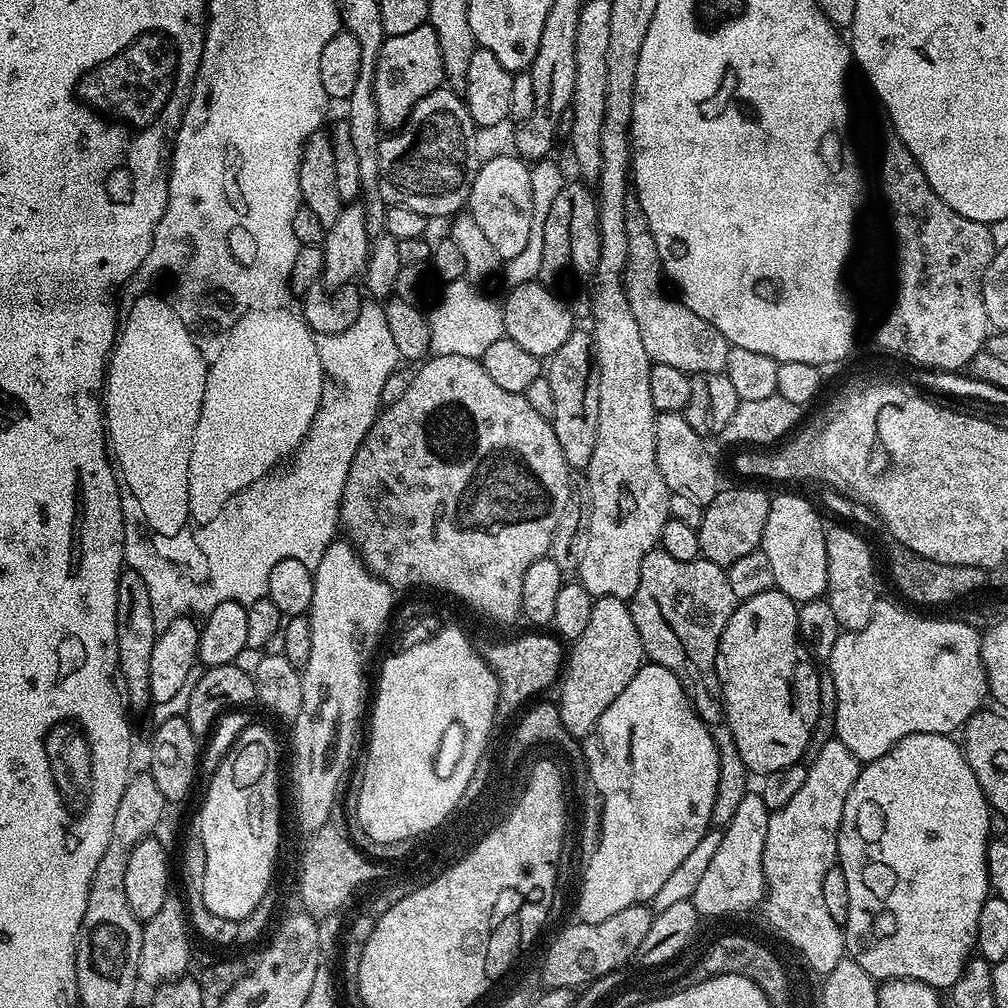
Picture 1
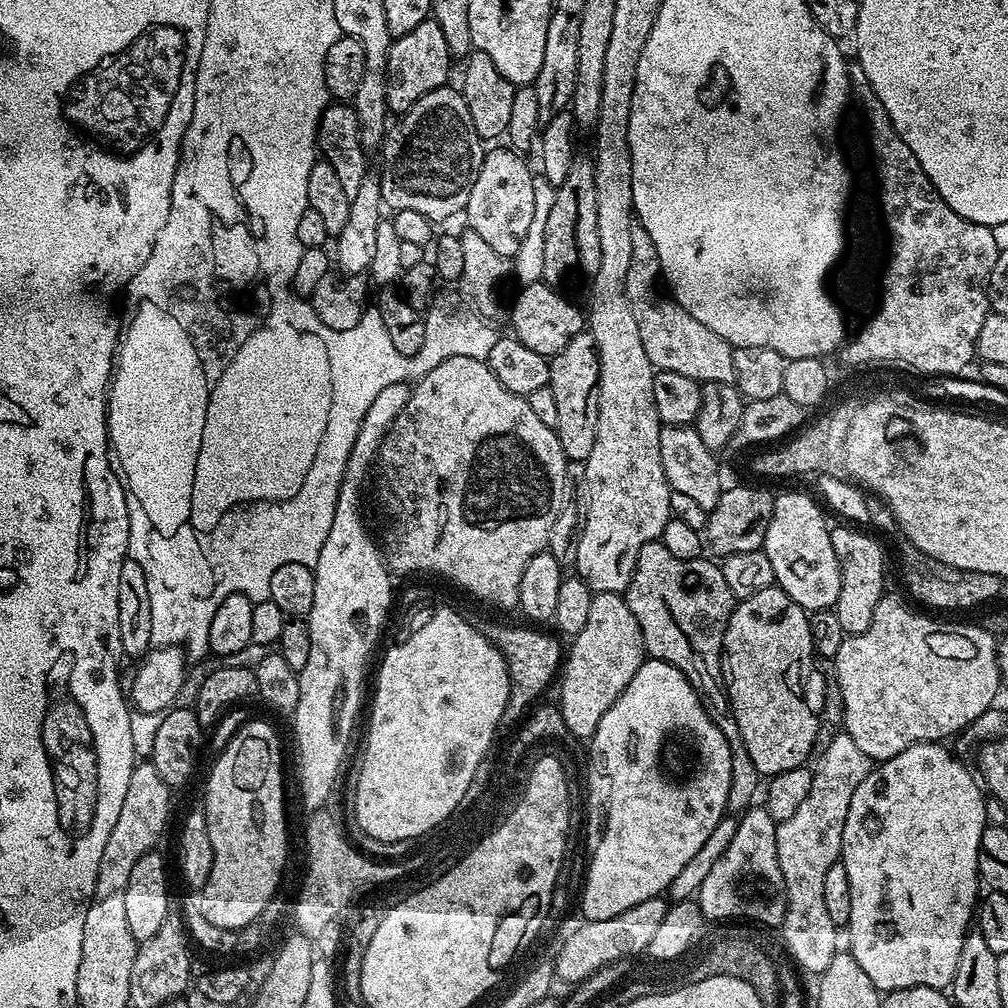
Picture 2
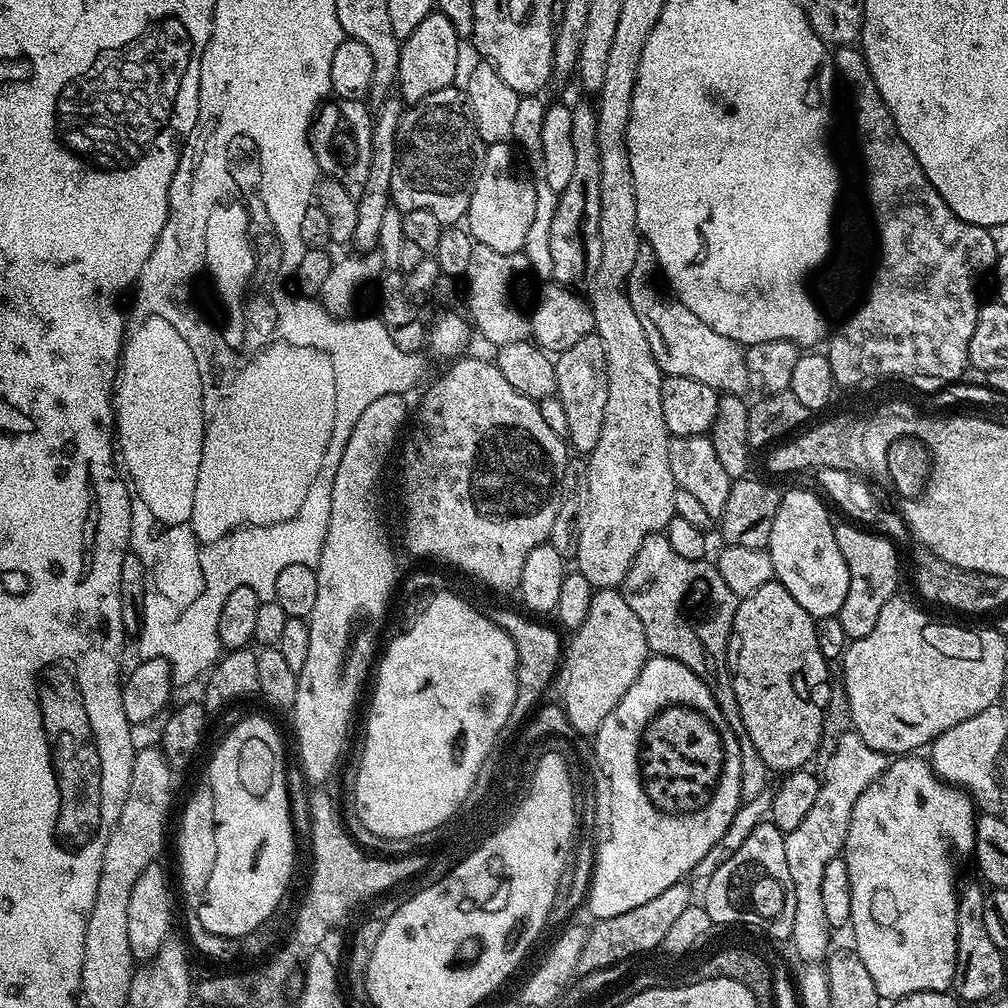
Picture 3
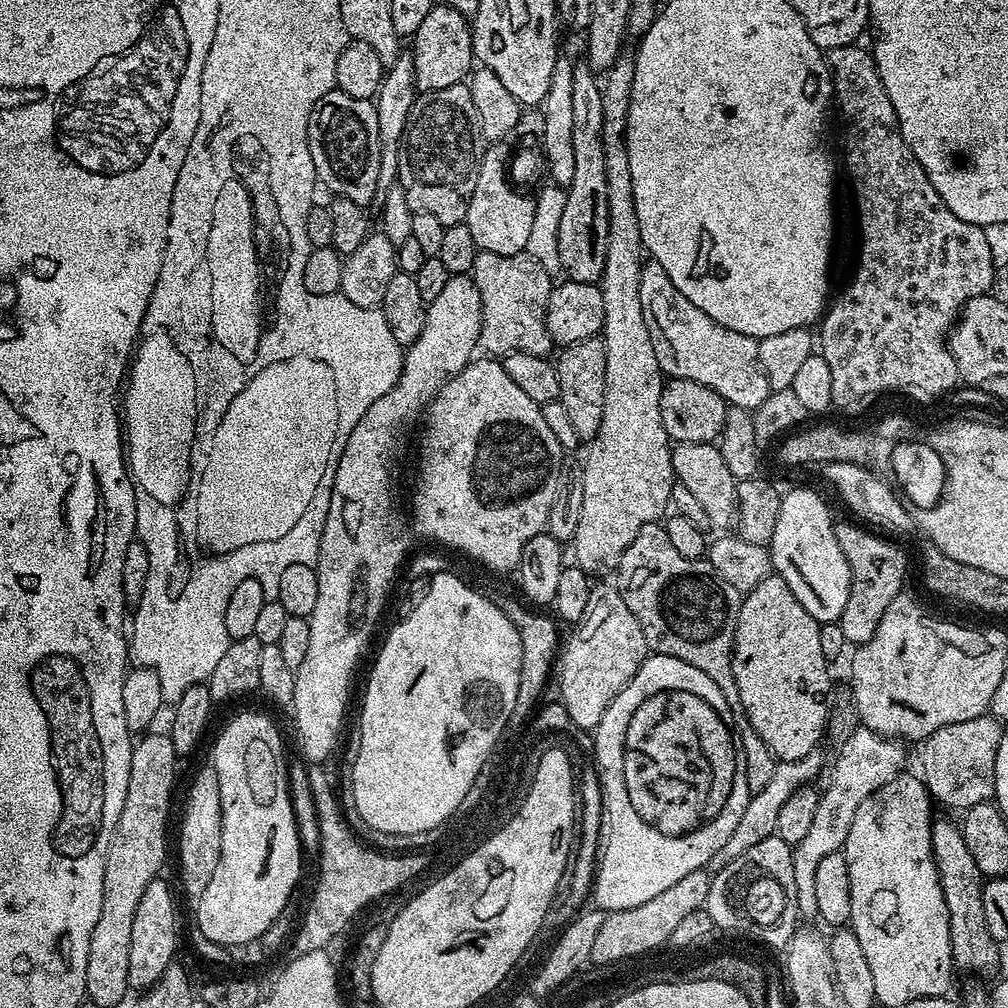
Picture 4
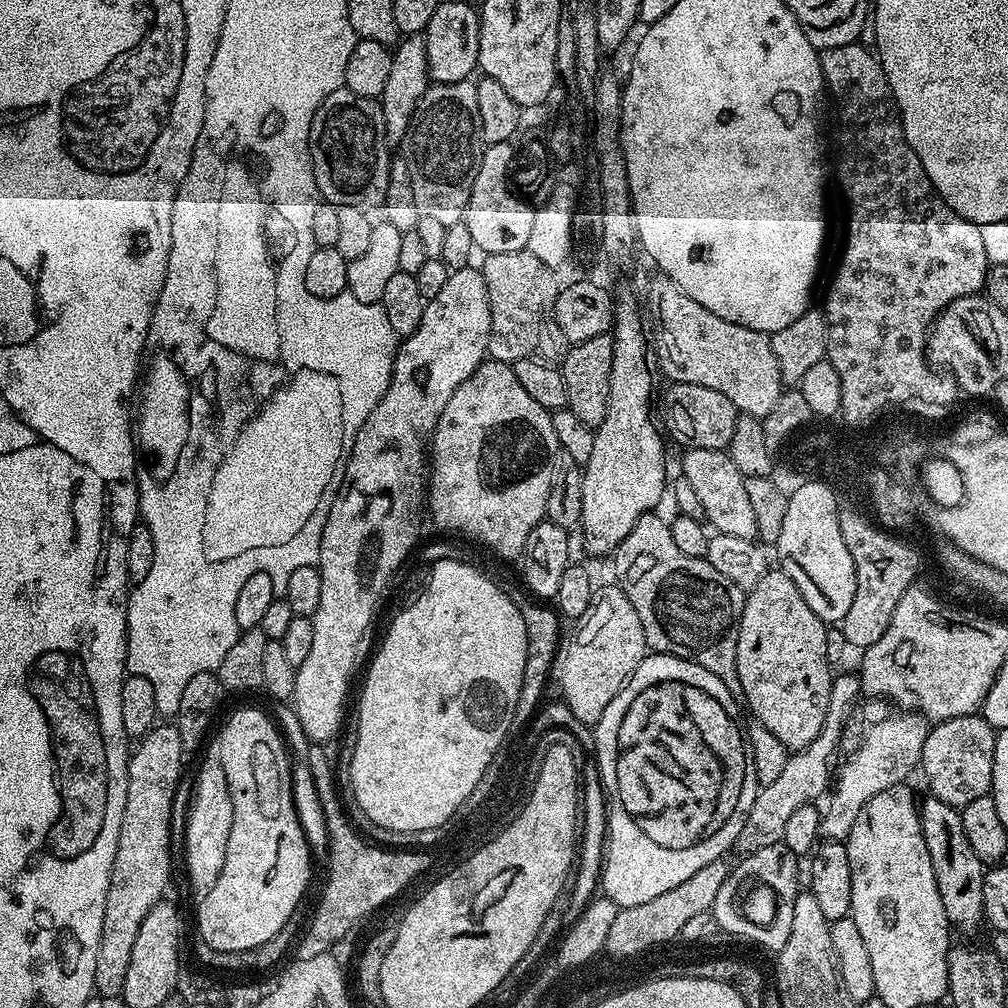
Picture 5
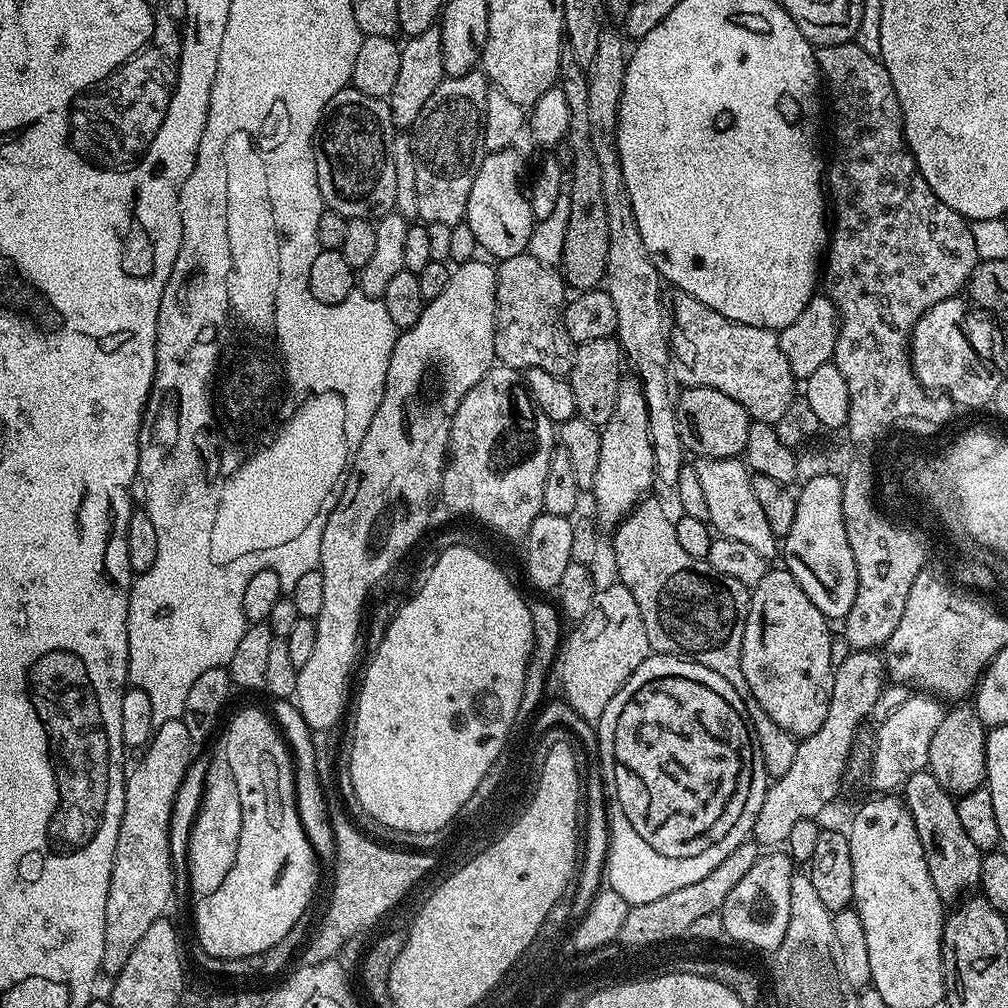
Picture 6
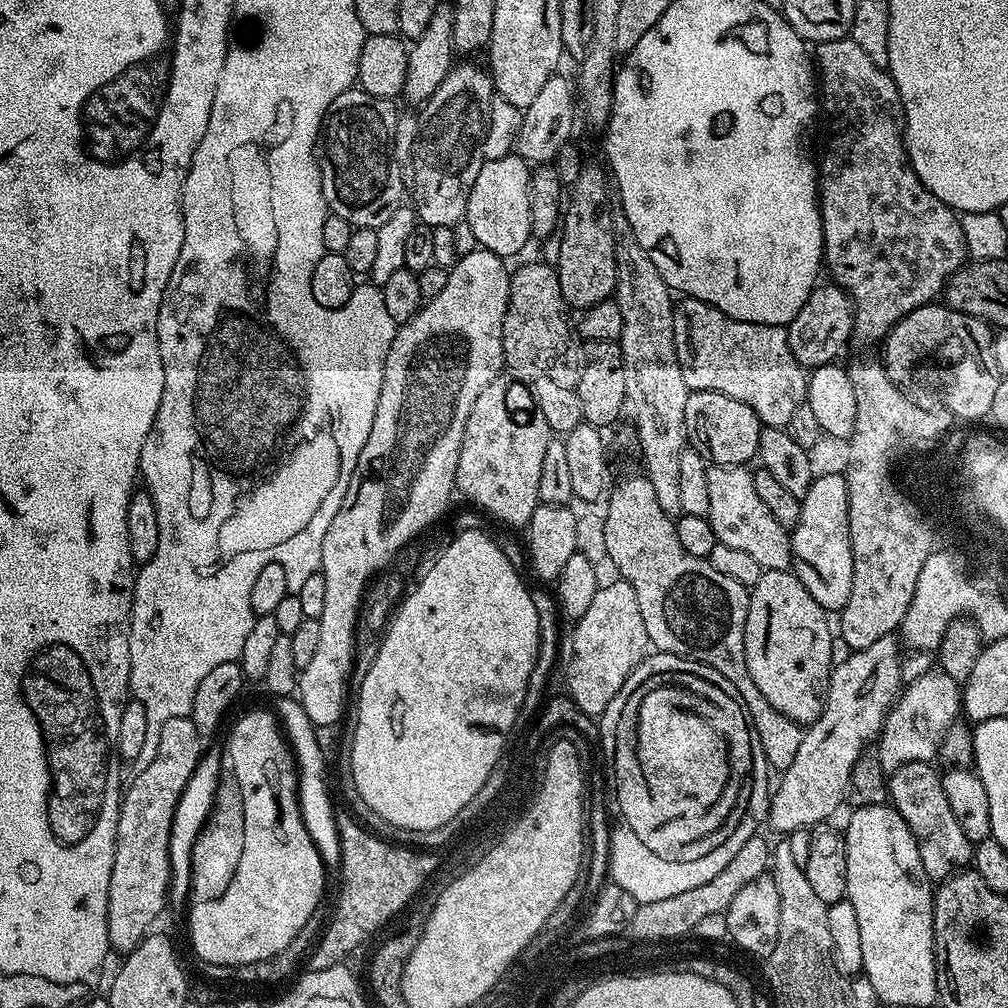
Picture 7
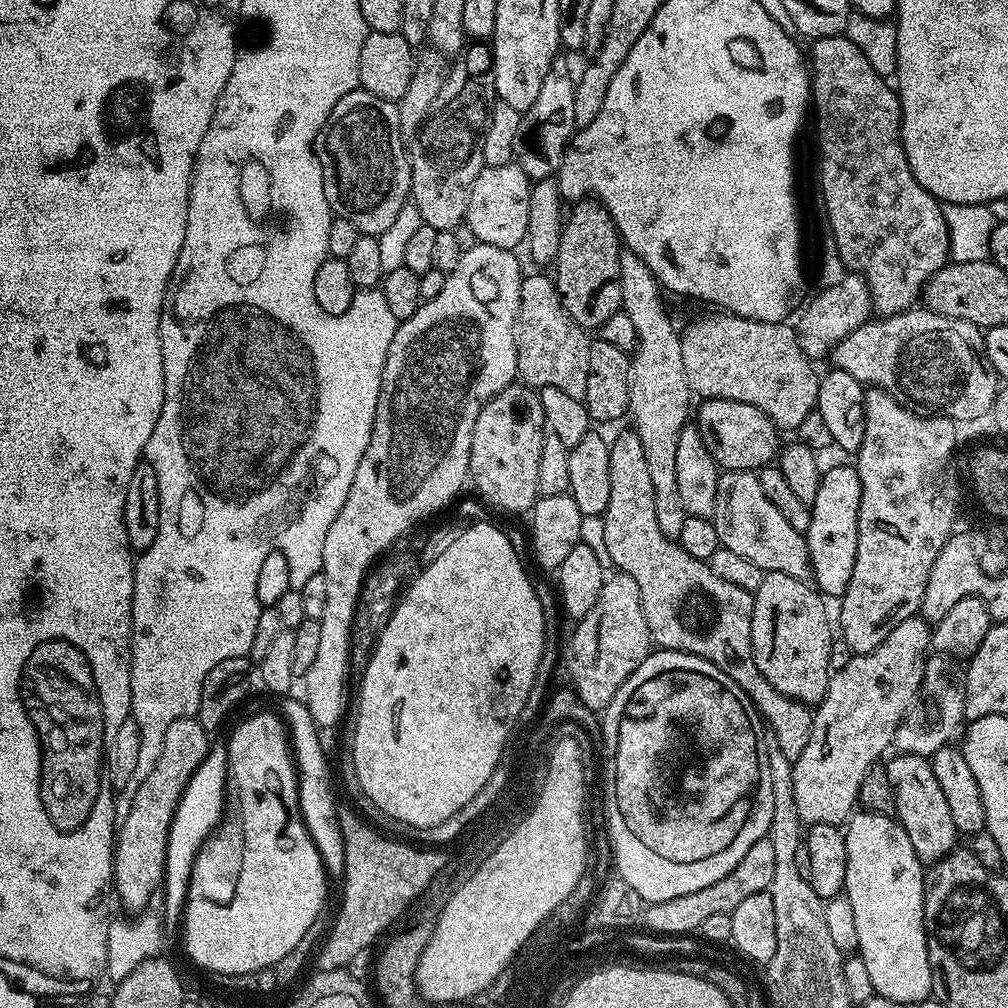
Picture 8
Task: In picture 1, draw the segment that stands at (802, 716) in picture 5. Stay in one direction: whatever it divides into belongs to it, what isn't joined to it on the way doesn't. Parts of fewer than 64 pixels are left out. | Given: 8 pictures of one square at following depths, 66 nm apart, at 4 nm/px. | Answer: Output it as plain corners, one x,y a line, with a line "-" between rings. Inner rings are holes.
773,590
754,594
754,598
739,601
730,614
730,622
726,622
726,630
720,639
720,655
716,657
716,673
720,679
720,699
724,701
724,719
730,726
730,734
734,738
734,746
738,746
738,754
742,754
742,762
748,767
749,773
758,774
757,777
769,776
774,770
782,770
791,764
799,764
804,759
804,751
809,740
804,737
804,728
800,728
800,720
792,716
792,704
788,704
788,668
792,668
792,652
796,652
796,643
801,640
798,626
797,601
791,600
784,592

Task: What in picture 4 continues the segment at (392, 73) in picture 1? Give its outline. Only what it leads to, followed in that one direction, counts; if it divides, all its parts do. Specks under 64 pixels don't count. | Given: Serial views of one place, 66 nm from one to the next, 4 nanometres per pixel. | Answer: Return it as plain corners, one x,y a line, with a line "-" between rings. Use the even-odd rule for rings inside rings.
442,2
426,14
422,26
418,26
415,36
411,37
410,55
414,62
414,78
421,93
446,90
446,86
463,84
474,68
472,54
472,25
469,17

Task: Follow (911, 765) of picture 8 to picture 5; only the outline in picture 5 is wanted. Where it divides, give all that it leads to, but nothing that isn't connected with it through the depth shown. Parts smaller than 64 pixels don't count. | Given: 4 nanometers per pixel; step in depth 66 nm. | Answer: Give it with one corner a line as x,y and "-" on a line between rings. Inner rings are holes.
931,794
925,795
918,804
920,821
922,822
922,838
926,838
926,850
930,854
930,866
934,866
934,882
938,882
938,898
942,898
942,910
946,910
946,918
953,929
956,928
966,935
972,936
985,923
984,907
982,906
982,878
986,871
983,860
974,854
966,838
966,830
962,826
960,812
955,807
947,805

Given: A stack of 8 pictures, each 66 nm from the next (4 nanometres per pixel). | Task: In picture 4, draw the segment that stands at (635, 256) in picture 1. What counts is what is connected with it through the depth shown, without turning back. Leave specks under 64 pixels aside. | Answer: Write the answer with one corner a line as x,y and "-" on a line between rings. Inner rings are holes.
648,258
640,265
640,281
638,282
638,298
642,298
642,318
646,318
646,330
650,330
650,342
654,345
654,358
658,358
658,366
665,377
674,380
689,380
690,382
698,382
702,386
710,386
710,390
714,390
714,394
718,394
724,403
734,408
746,408
755,410
758,406
762,406
762,402
766,402
770,391
768,379
758,362
758,342
753,336
746,334
738,334
738,330
726,330
722,326
718,326
706,314
702,314
702,310
698,310
698,306
694,306
690,302
690,298
686,298
686,294
682,294
682,290
678,290
678,286
674,286
674,282
670,282
670,274
666,274
666,270
662,270
660,263
654,259

